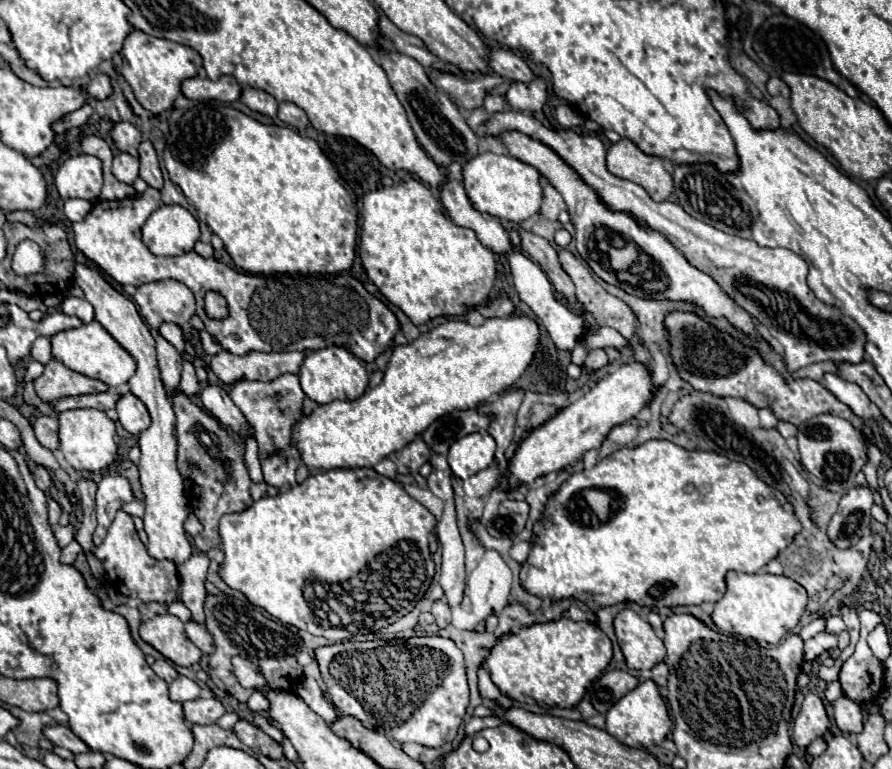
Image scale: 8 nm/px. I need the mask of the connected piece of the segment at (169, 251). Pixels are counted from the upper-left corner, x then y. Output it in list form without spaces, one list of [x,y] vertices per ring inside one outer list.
[[[162,205],[142,227],[142,241],[154,255],[184,255],[198,239],[198,221],[180,205]]]

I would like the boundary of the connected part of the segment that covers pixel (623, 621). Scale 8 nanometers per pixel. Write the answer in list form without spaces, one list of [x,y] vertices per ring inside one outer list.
[[[622,609],[616,615],[614,631],[630,669],[652,669],[666,659],[664,643],[654,633],[652,625],[632,609]]]

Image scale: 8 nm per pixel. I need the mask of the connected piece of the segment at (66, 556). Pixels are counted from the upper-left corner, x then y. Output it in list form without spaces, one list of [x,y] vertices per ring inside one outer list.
[[[72,541],[68,547],[64,547],[62,549],[62,555],[60,555],[60,563],[64,563],[64,565],[72,565],[74,561],[76,561],[76,555],[82,551],[82,547],[76,543],[76,541]]]

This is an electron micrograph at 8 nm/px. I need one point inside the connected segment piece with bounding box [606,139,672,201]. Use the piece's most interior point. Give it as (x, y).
(625, 160)

